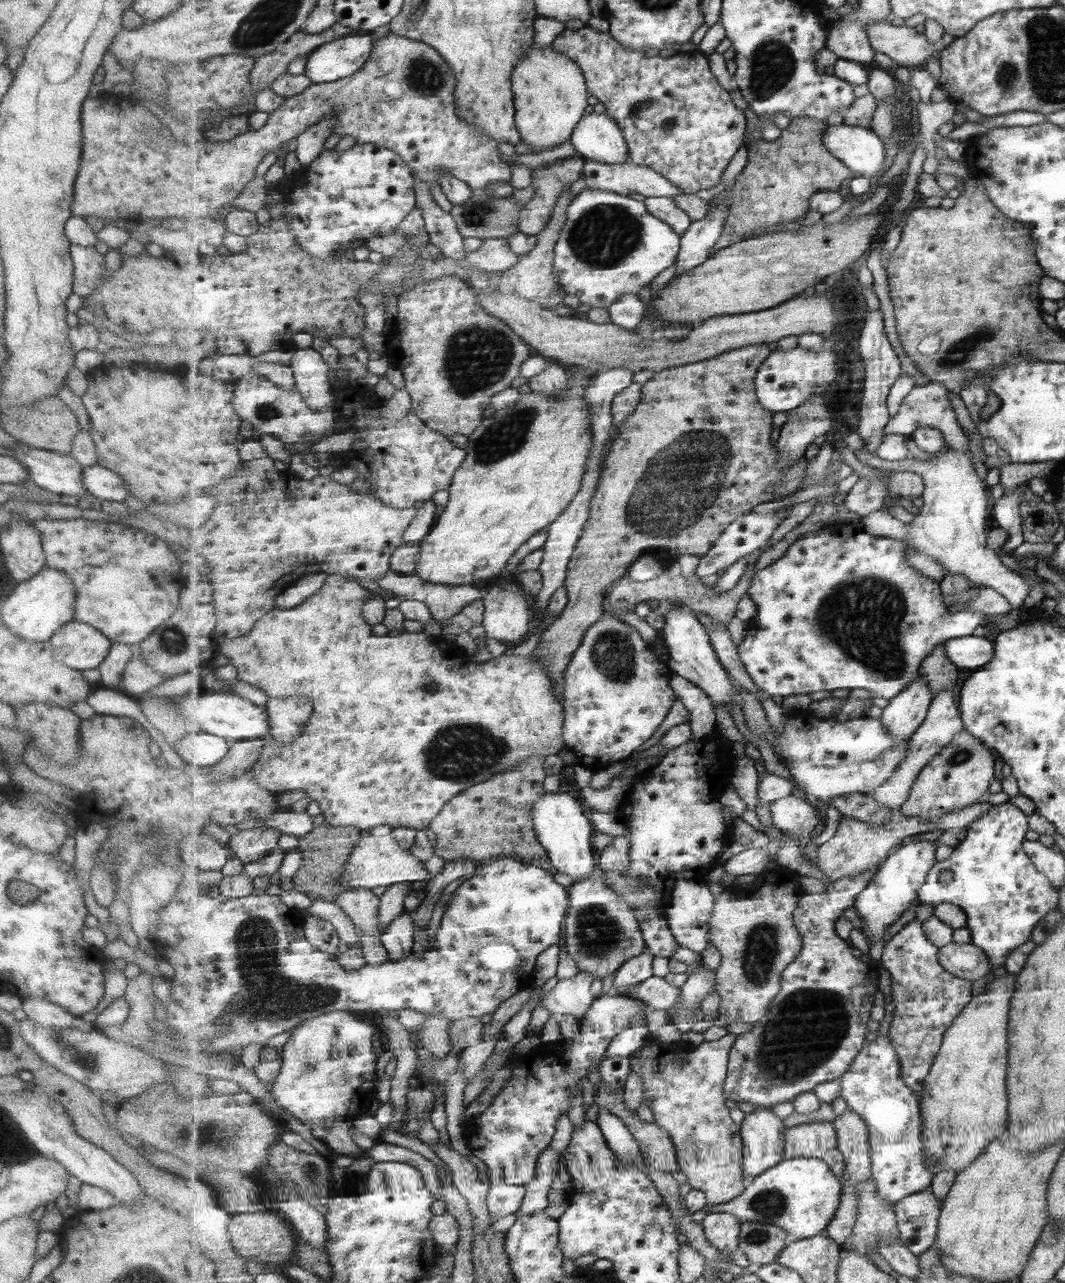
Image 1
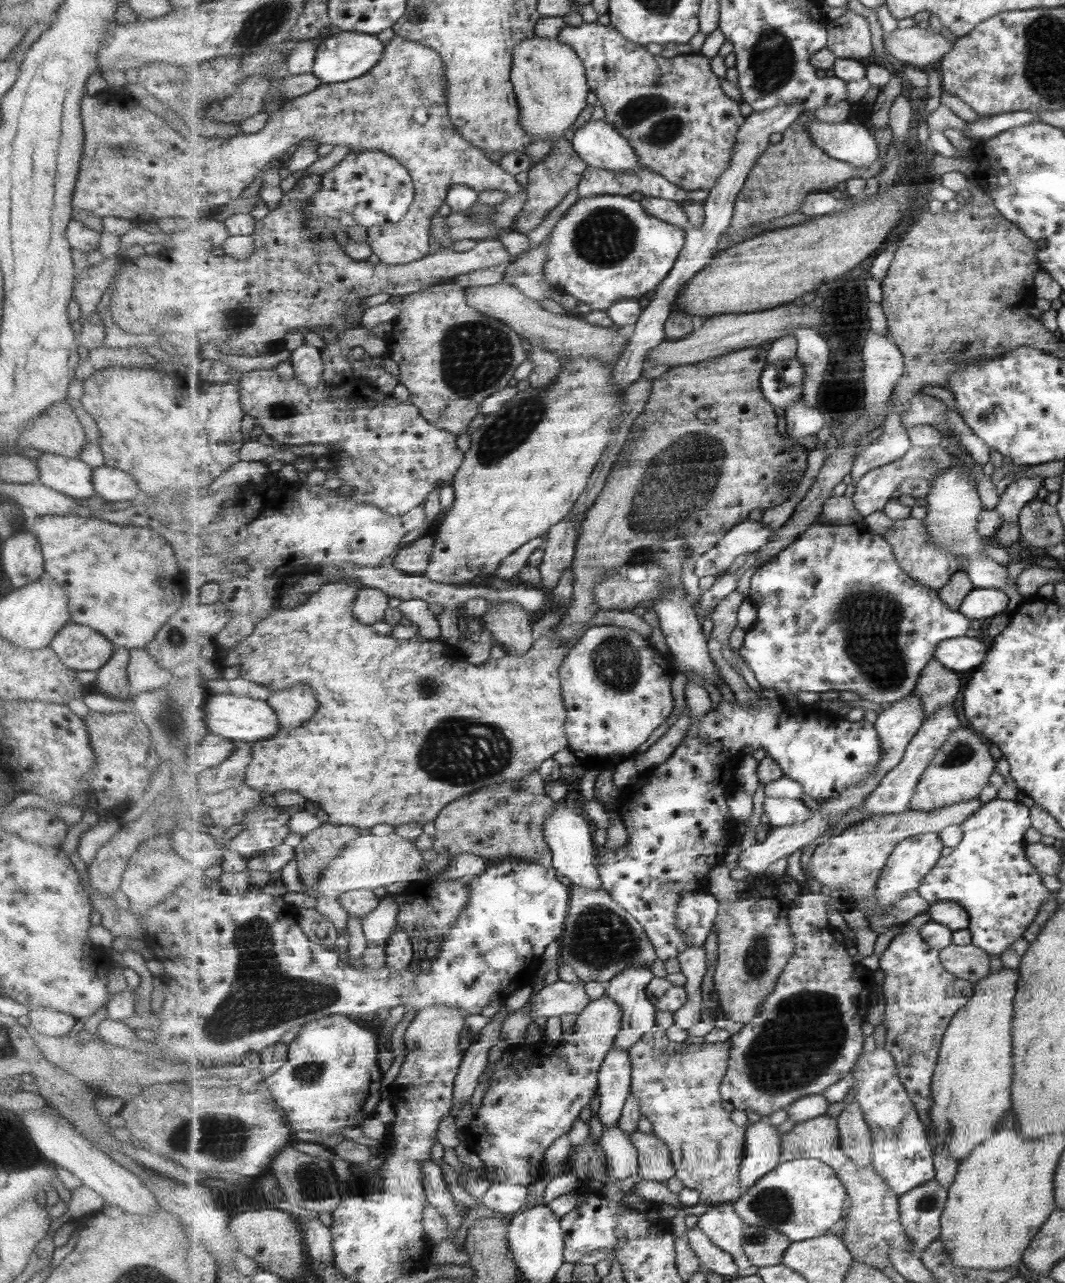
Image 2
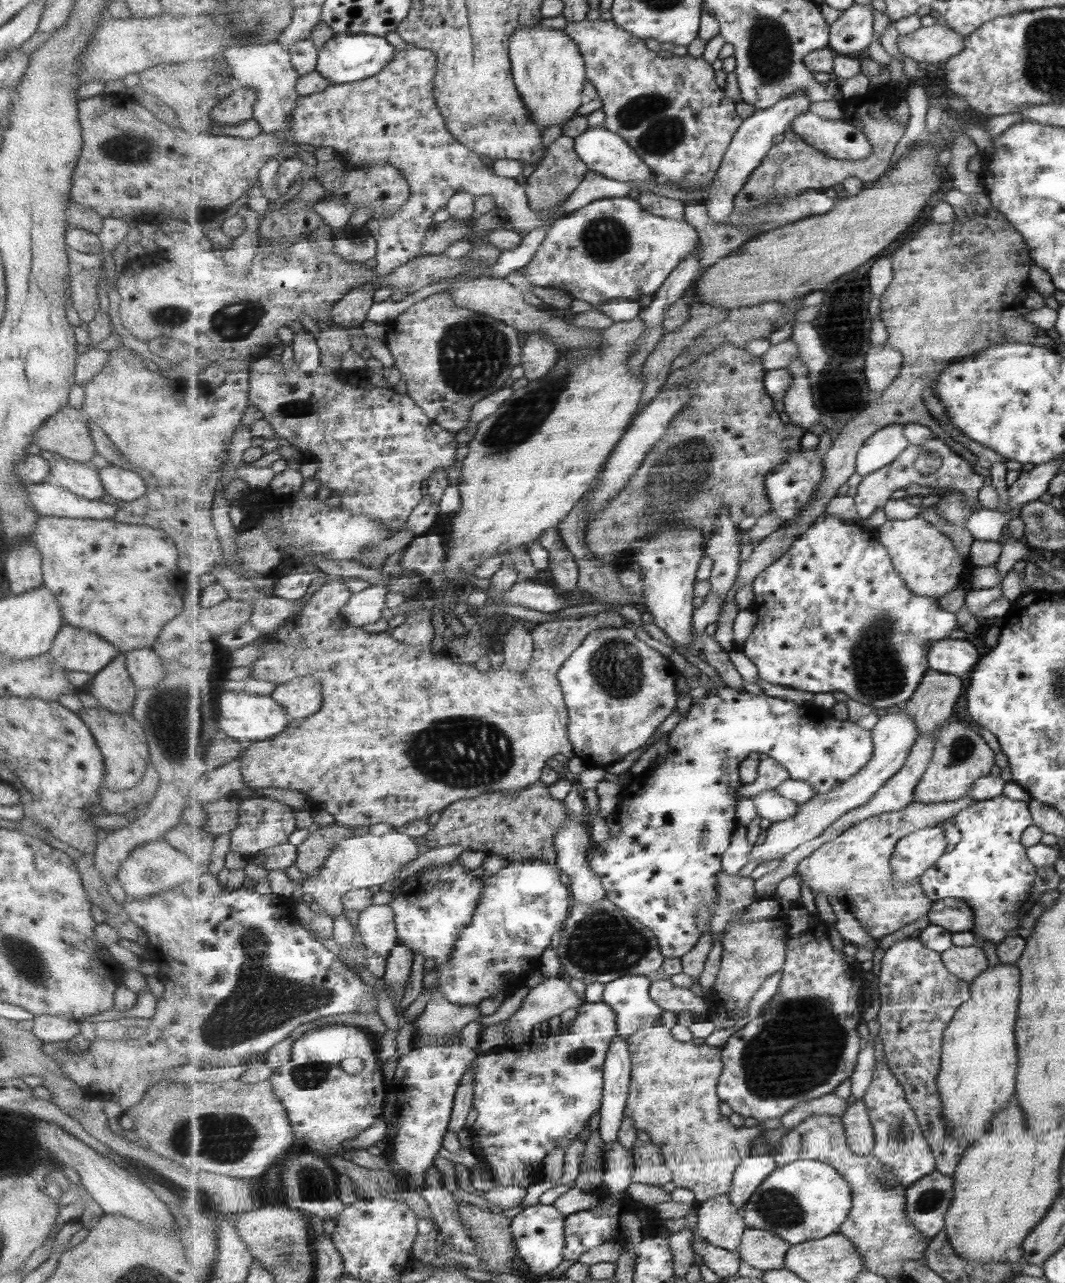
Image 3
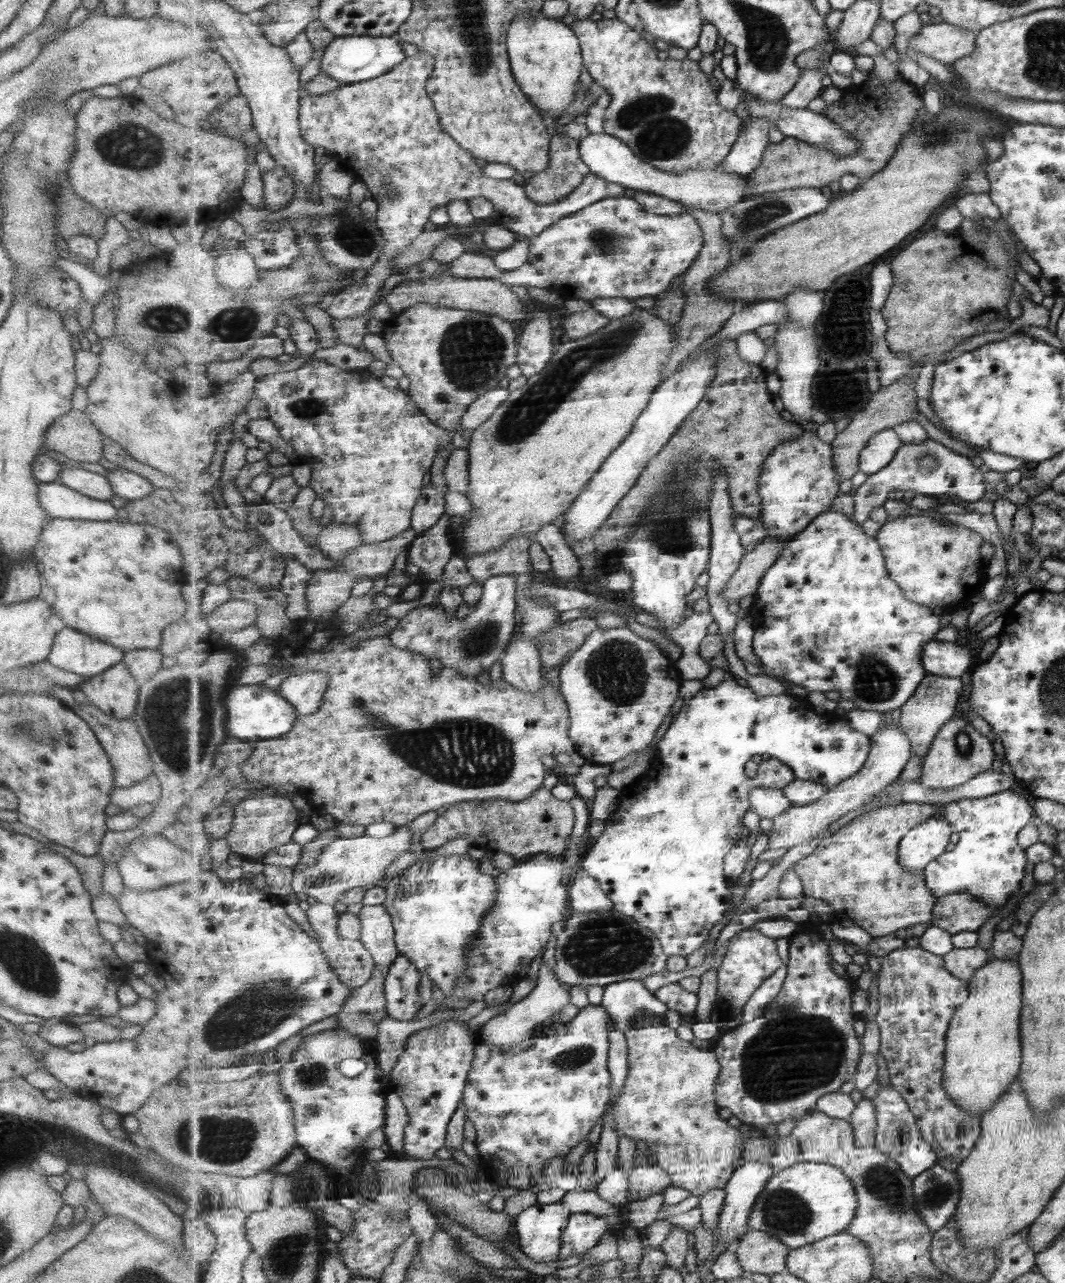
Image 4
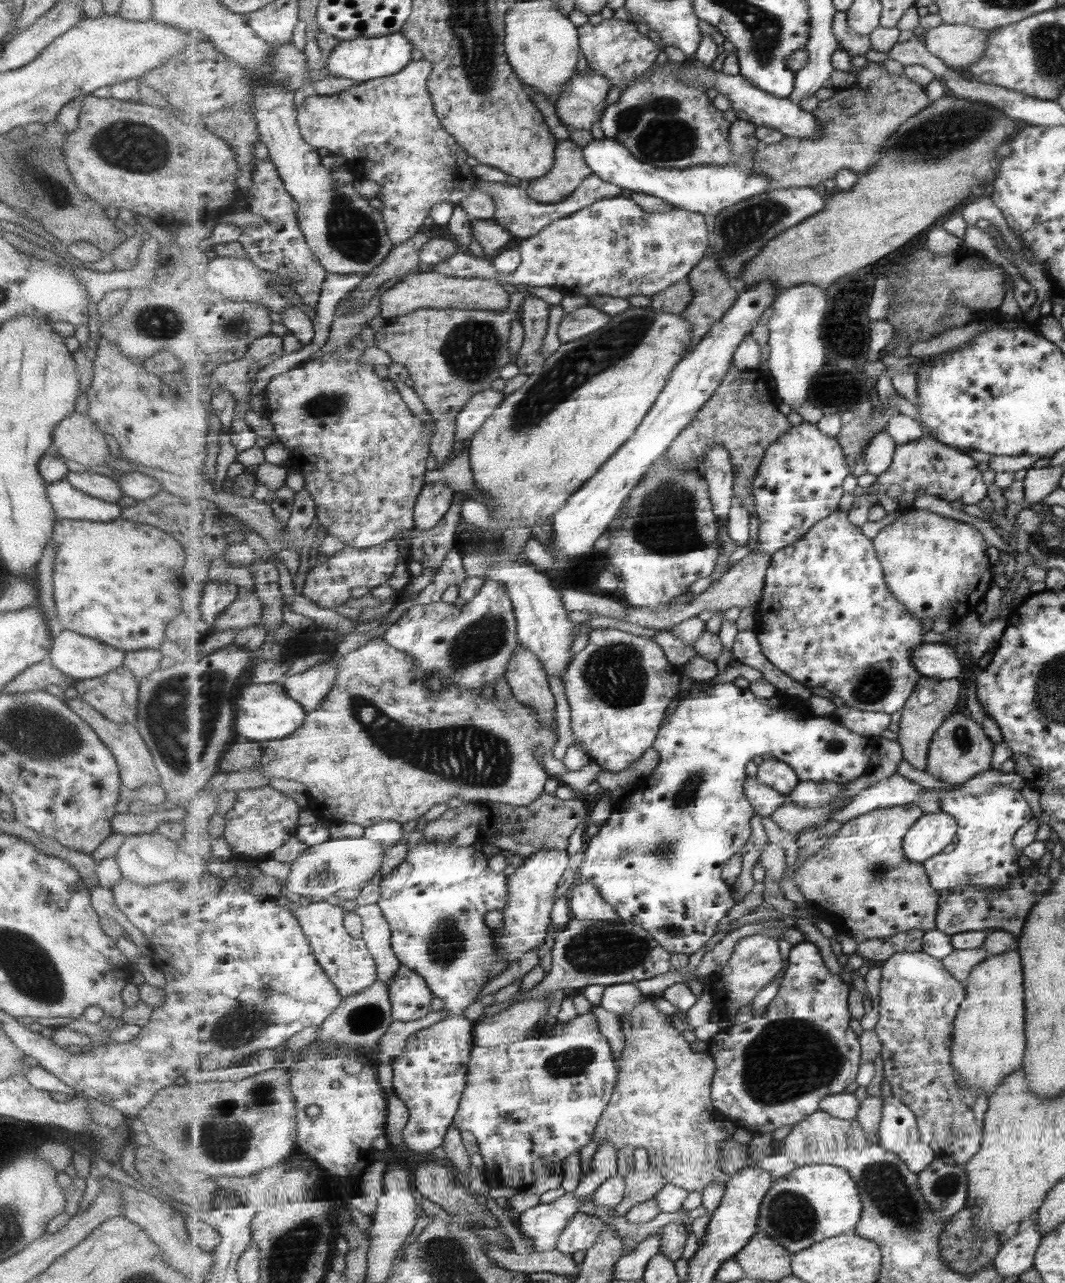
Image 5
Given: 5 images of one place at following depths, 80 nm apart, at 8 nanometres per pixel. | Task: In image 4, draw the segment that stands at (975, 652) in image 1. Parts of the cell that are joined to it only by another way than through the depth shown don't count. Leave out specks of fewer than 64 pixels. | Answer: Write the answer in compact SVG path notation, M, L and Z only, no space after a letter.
M935 639L924 646L922 659L928 673L961 678L965 672L972 670L973 653L959 641Z

